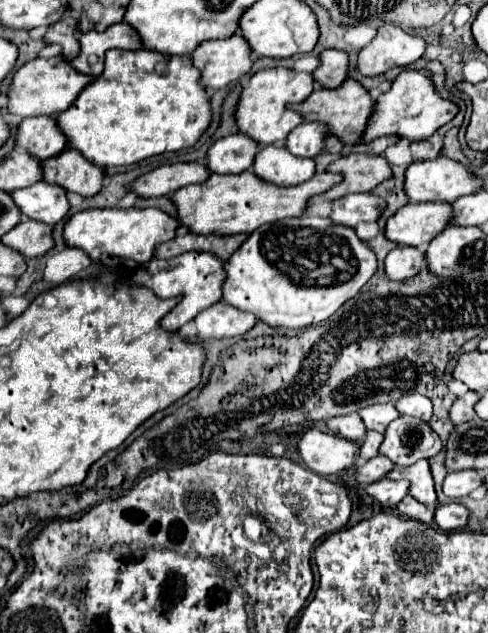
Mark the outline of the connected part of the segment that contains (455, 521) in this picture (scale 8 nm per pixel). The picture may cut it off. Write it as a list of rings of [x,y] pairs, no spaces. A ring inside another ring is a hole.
[[[456,502],[446,504],[446,506],[438,506],[434,510],[434,522],[444,532],[462,530],[466,526],[466,518],[468,518],[468,510]]]

